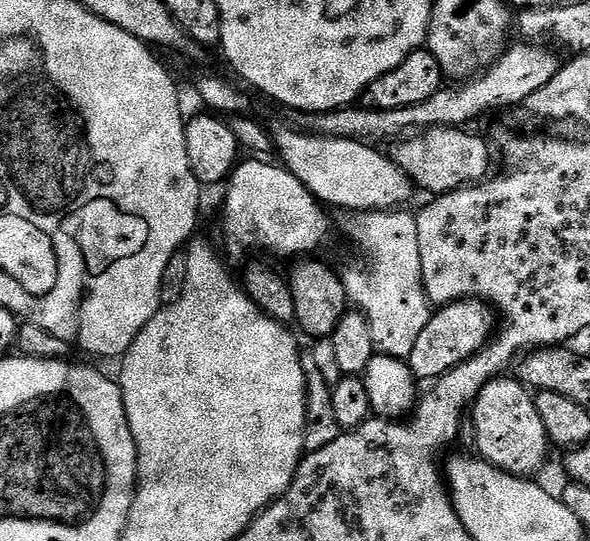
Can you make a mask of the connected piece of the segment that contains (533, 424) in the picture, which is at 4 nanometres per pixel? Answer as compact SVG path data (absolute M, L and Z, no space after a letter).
M500 377L489 381L489 385L485 385L485 389L481 389L481 393L475 398L469 414L476 422L478 454L488 463L492 463L497 469L507 471L510 475L522 475L524 477L534 476L534 471L542 469L543 462L547 459L549 440L545 433L545 425L541 425L541 417L537 413L537 405L532 392L524 387L518 379Z

